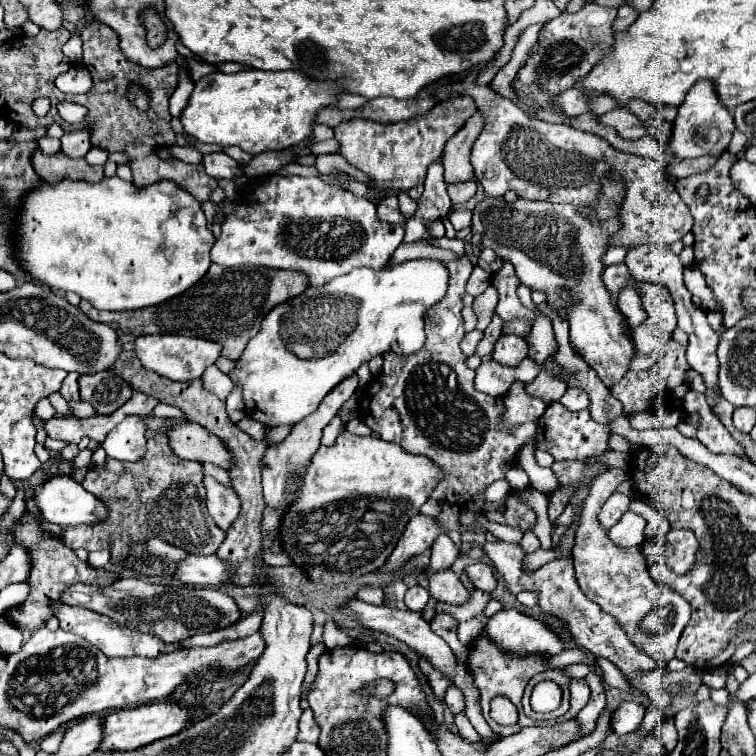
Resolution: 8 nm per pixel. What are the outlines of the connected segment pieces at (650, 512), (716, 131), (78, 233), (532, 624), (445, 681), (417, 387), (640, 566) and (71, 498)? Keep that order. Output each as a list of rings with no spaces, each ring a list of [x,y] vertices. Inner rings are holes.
[[[632,500],[630,510],[632,510],[632,512],[638,512],[638,514],[642,514],[642,516],[646,518],[646,522],[648,522],[648,524],[646,524],[646,530],[644,530],[646,540],[648,540],[648,538],[654,538],[654,536],[665,535],[668,533],[668,530],[670,530],[670,524],[664,514],[662,514],[662,512],[656,512],[654,508],[646,506],[644,502]]]
[[[698,80],[694,88],[686,94],[684,102],[678,108],[678,116],[674,120],[672,138],[668,140],[666,148],[674,152],[678,158],[698,158],[698,156],[714,156],[718,158],[734,132],[734,118],[728,108],[722,108],[722,102],[718,100],[718,92],[714,92],[714,84],[710,80]]]
[[[116,176],[104,178],[98,184],[70,180],[42,184],[26,196],[20,218],[20,266],[44,286],[56,292],[76,292],[98,310],[148,308],[186,292],[210,268],[210,250],[216,242],[200,202],[170,180],[160,180],[144,188]],[[162,224],[170,224],[170,240],[166,240]]]
[[[516,608],[496,612],[488,620],[484,634],[504,650],[514,654],[540,652],[546,656],[554,656],[564,650],[562,638],[552,628]]]
[[[420,656],[420,658],[418,658],[418,668],[420,668],[420,672],[426,676],[426,680],[428,680],[428,684],[430,684],[430,688],[432,688],[432,692],[436,694],[436,698],[438,698],[438,700],[444,700],[446,690],[452,686],[450,678],[446,678],[444,674],[440,674],[436,668],[428,666],[428,660],[426,660],[424,656]]]
[[[460,256],[458,260],[450,260],[444,264],[446,264],[446,270],[450,272],[450,288],[446,296],[438,304],[434,304],[434,308],[426,310],[426,344],[422,352],[416,352],[414,356],[394,356],[392,352],[386,352],[386,356],[382,356],[384,366],[364,392],[366,394],[364,414],[370,416],[372,420],[370,428],[376,430],[376,434],[382,440],[396,442],[410,454],[422,454],[446,470],[448,476],[430,494],[432,498],[436,498],[438,502],[456,502],[456,494],[458,498],[460,494],[466,494],[468,498],[466,502],[472,502],[492,482],[506,478],[508,468],[516,462],[518,446],[536,434],[536,424],[526,422],[514,428],[500,430],[502,412],[504,412],[502,400],[474,390],[472,386],[474,370],[466,366],[466,356],[462,356],[462,350],[460,350],[460,340],[464,338],[464,322],[460,316],[462,294],[474,266],[468,256]]]
[[[608,468],[590,484],[588,498],[584,500],[584,510],[580,516],[580,526],[576,530],[576,544],[572,550],[572,560],[574,560],[574,570],[576,570],[576,580],[582,588],[582,592],[596,602],[604,612],[612,614],[618,624],[626,630],[628,638],[644,650],[648,656],[652,656],[658,662],[670,662],[674,658],[676,642],[684,630],[684,626],[690,620],[690,604],[678,592],[674,592],[666,584],[656,584],[646,566],[646,558],[642,554],[642,546],[632,546],[632,548],[622,548],[616,546],[608,538],[608,530],[602,528],[598,522],[598,514],[604,506],[604,502],[616,492],[616,488],[628,480],[628,472],[622,468]],[[664,610],[666,612],[666,626],[664,630],[652,632],[646,626],[646,620],[652,612]]]
[[[60,476],[54,480],[48,480],[46,484],[36,486],[34,492],[34,500],[36,506],[40,510],[40,516],[46,518],[52,524],[60,524],[60,526],[76,526],[76,524],[100,524],[102,520],[106,520],[106,516],[110,516],[110,510],[106,508],[106,504],[102,504],[102,500],[96,500],[94,494],[86,492],[82,488],[82,484],[78,484],[72,476]]]

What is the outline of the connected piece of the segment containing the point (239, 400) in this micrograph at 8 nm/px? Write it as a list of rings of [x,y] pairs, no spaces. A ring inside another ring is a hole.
[[[240,385],[234,387],[231,394],[227,397],[225,404],[227,414],[232,422],[237,423],[246,416]]]

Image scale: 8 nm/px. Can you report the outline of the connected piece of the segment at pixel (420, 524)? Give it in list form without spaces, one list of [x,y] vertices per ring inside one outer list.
[[[421,513],[418,516],[414,516],[408,522],[408,526],[406,526],[400,542],[396,544],[394,552],[390,554],[388,562],[384,564],[384,570],[400,568],[408,558],[412,558],[416,554],[422,554],[427,549],[430,549],[436,538],[441,534],[450,536],[452,541],[460,548],[462,542],[459,530],[445,531],[432,517]]]

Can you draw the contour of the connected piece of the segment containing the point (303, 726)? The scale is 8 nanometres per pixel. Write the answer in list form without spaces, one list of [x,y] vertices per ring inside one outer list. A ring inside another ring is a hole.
[[[304,710],[302,718],[300,718],[300,734],[298,734],[298,740],[302,742],[310,742],[310,744],[318,744],[318,736],[320,736],[320,728],[314,720],[314,714],[312,710]]]

